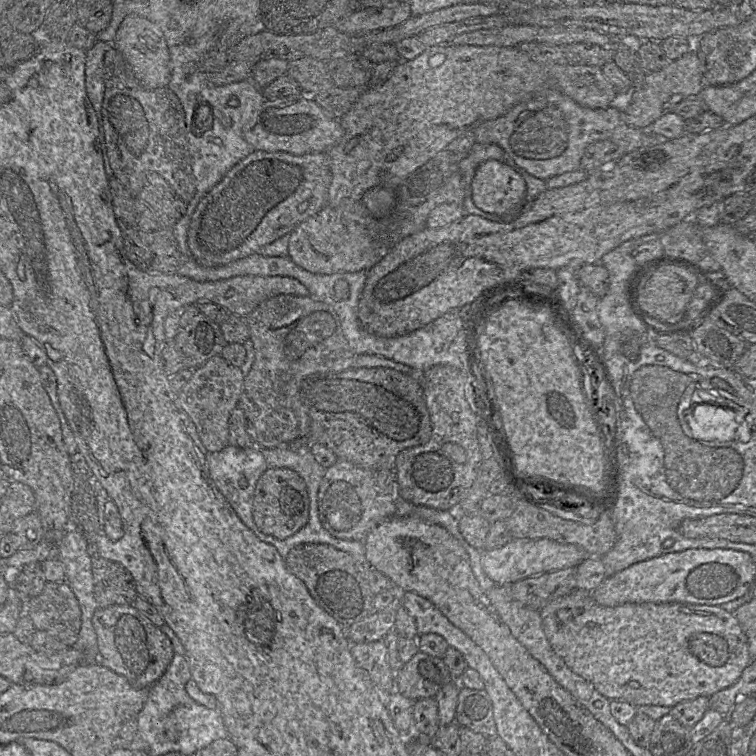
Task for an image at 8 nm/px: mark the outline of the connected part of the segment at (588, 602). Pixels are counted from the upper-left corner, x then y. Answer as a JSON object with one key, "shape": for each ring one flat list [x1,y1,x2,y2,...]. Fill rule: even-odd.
{"shape":[[574,590,568,595,551,601,540,610,544,633,554,651,564,659,566,665,576,674,591,682,606,698,625,701,633,706,657,705,673,708,677,704,700,696,711,697,733,685,748,667,753,658,749,654,748,638,734,613,718,605,691,603,628,603,614,607,601,606,591,596,592,591]]}

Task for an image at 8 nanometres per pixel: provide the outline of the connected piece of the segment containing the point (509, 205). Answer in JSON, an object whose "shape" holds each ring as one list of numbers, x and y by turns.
{"shape":[[489,159,475,171,471,196,482,211,515,219,525,204,526,182,512,167]]}

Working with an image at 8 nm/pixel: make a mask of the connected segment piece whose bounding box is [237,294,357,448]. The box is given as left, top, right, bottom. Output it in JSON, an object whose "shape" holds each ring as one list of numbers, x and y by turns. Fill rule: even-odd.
{"shape":[[281,294,271,297,262,303,260,303,253,311,250,313,247,319,247,324,249,327,249,339,251,340,254,348,255,359,250,371,244,378,244,384,242,386,242,393,237,406,244,410,245,417,255,430,255,441,258,448,274,448,274,447,287,447,288,443,300,437,308,437,310,433,310,417,307,413,306,407,300,398,300,386,304,378,315,373,325,373,325,372,342,372,351,368,352,363,357,356,350,348,347,340,345,339,340,319,335,312,335,310,328,304,323,302,315,301,306,296,294,296]]}

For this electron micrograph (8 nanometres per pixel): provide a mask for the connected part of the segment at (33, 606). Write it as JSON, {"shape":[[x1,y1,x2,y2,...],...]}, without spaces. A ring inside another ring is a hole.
{"shape":[[46,581,38,596,25,601,25,613,31,618,35,629,47,631,68,647,75,645,81,628,81,609,75,594,66,581]]}

